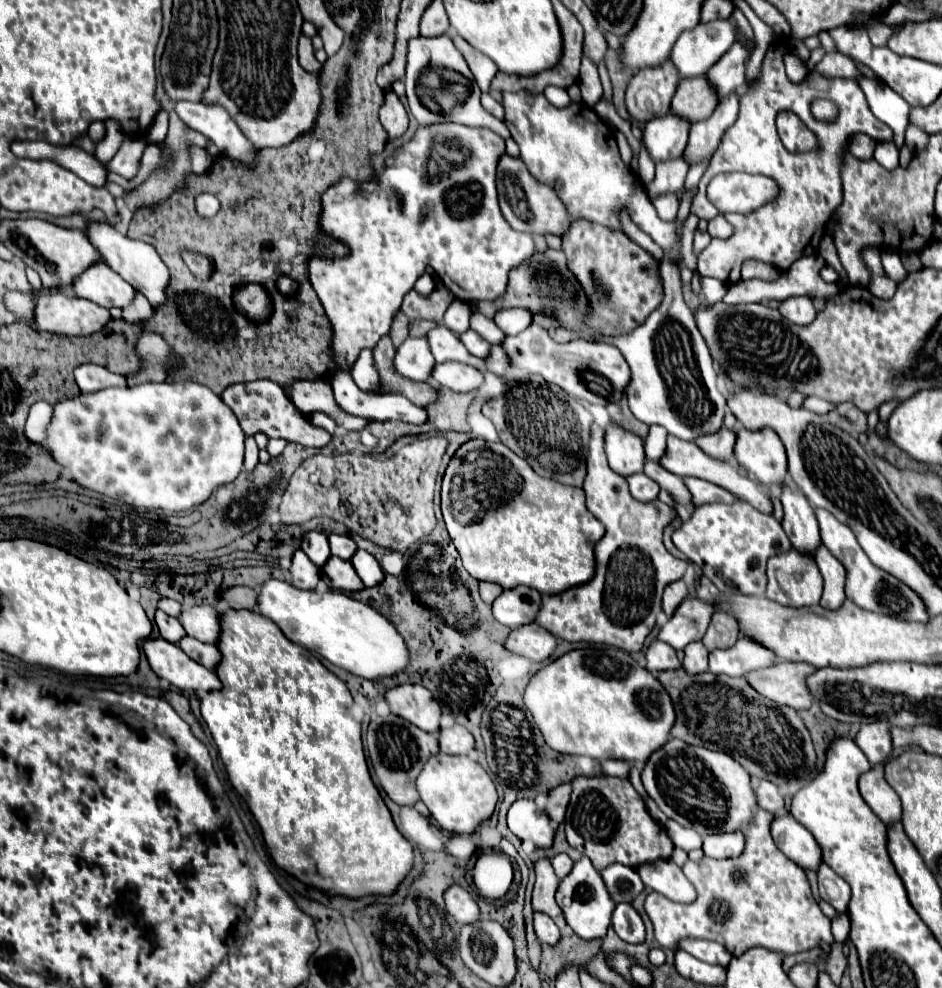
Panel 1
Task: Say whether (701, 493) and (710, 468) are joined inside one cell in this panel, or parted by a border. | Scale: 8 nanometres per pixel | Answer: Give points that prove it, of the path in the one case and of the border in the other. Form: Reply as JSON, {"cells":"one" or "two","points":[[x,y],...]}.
{"cells":"two","points":[[684,478],[697,477],[698,479],[705,479],[730,491],[730,493],[733,493],[741,500]]}

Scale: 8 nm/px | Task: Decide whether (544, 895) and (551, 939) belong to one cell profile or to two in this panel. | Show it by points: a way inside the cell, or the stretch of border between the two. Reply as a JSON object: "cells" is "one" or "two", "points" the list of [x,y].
{"cells":"two","points":[[534,912],[541,911],[542,913],[549,915],[549,918],[552,918],[553,922],[556,923],[556,925],[563,930]]}

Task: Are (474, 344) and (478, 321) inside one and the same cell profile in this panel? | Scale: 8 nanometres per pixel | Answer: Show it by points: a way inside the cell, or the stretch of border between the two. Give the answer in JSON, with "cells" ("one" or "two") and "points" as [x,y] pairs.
{"cells":"two","points":[[469,328],[477,331],[481,338],[484,338],[492,345]]}

